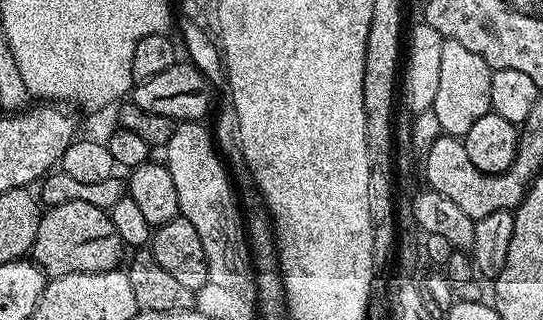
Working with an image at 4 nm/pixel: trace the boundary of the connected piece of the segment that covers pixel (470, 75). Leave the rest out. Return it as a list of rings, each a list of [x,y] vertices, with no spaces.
[[[443,39],[441,44],[441,73],[437,83],[437,96],[431,109],[437,116],[437,124],[444,135],[462,139],[463,135],[481,120],[481,116],[492,113],[489,96],[489,80],[491,65],[477,52],[469,52],[465,44],[457,44],[457,40]]]

